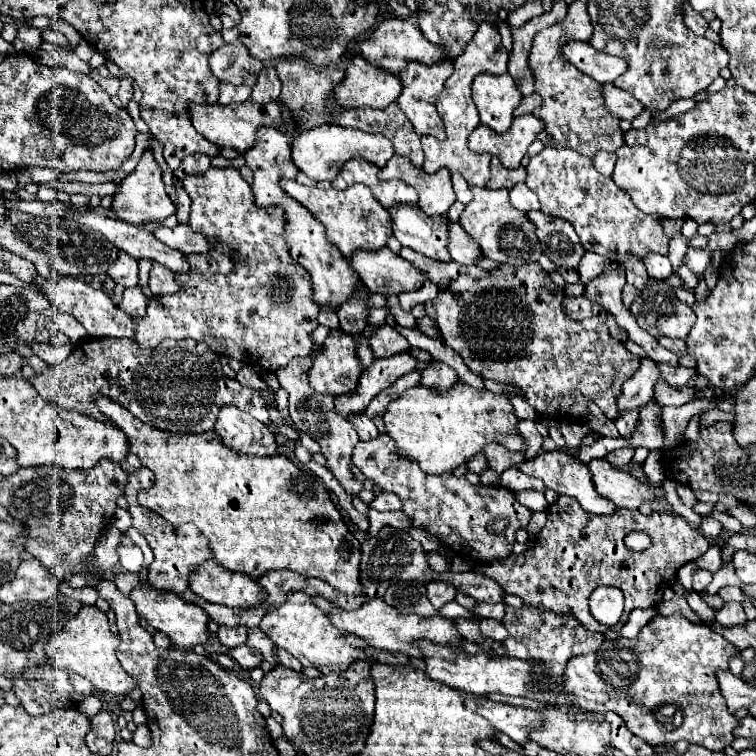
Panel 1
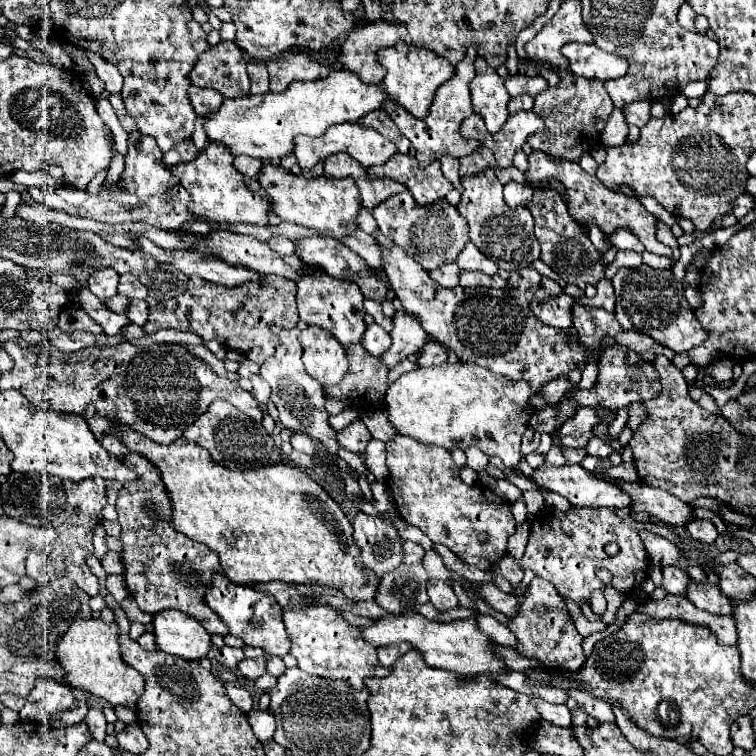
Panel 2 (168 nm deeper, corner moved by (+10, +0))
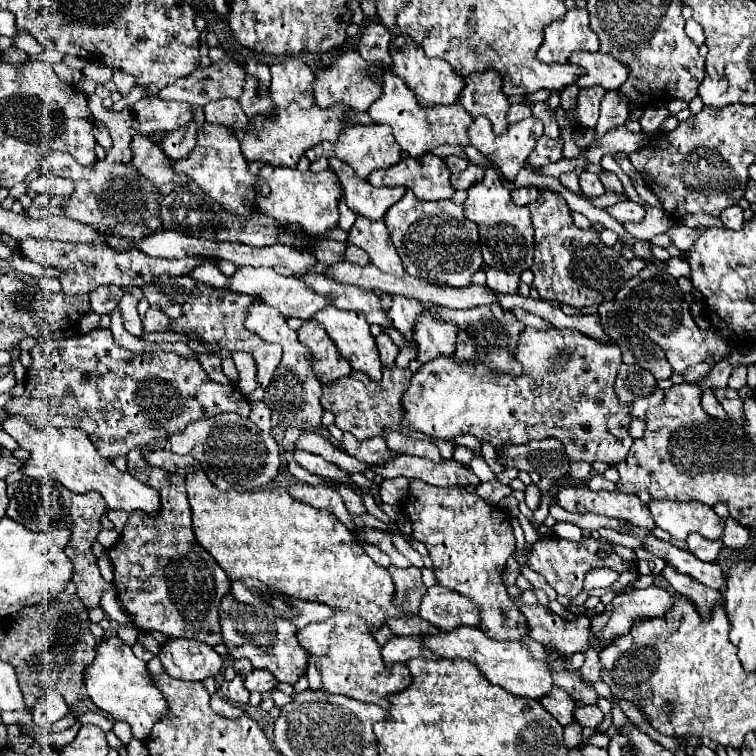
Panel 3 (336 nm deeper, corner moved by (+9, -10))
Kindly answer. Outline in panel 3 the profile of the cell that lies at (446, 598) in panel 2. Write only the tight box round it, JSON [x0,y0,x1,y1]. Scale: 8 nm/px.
[420,585,480,631]

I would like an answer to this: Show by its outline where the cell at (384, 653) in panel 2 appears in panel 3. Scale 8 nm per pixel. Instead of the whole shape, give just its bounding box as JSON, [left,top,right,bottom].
[382,635,426,667]

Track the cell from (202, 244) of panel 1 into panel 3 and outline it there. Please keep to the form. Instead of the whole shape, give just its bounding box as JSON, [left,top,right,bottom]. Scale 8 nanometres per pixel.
[298,275,390,327]

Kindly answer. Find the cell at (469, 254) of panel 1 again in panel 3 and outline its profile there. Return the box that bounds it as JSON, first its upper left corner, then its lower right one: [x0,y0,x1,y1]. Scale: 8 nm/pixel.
[482,265,520,293]

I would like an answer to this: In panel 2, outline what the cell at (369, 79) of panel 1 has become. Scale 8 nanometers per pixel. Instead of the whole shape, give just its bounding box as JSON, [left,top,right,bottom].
[205,71,385,161]

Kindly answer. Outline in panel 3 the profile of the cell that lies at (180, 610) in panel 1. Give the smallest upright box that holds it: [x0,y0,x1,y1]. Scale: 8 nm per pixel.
[158,639,224,681]

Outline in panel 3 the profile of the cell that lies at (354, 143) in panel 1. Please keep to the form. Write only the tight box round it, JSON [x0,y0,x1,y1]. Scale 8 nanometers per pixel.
[304,125,402,179]

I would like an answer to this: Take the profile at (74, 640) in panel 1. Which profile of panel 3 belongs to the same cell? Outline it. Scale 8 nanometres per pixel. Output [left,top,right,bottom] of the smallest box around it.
[84,635,166,741]

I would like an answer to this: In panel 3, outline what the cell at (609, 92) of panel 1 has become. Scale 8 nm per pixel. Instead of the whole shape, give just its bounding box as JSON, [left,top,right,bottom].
[640,105,670,135]

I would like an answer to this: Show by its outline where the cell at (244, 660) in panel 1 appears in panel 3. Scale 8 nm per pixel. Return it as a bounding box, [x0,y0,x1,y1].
[244,669,276,693]

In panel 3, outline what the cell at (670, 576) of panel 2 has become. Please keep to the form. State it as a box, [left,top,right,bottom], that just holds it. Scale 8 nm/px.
[592,587,674,639]

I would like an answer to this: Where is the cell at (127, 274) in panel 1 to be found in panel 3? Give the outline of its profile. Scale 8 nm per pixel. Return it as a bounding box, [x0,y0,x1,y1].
[90,285,122,315]

